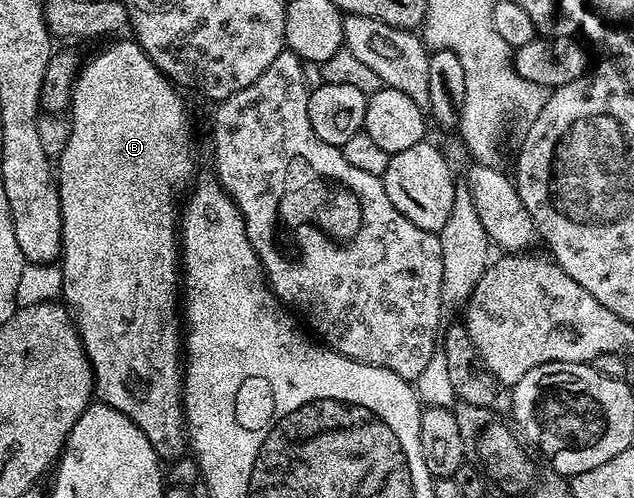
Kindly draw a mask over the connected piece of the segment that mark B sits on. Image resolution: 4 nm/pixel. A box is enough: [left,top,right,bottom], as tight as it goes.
[54,39,196,459]

